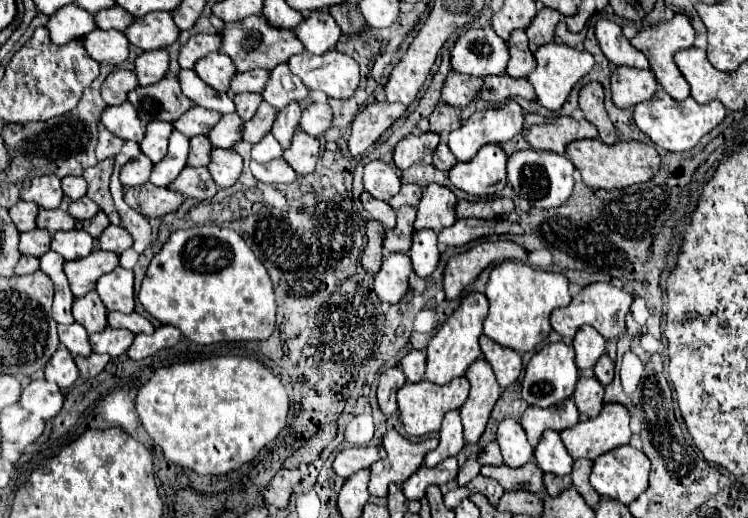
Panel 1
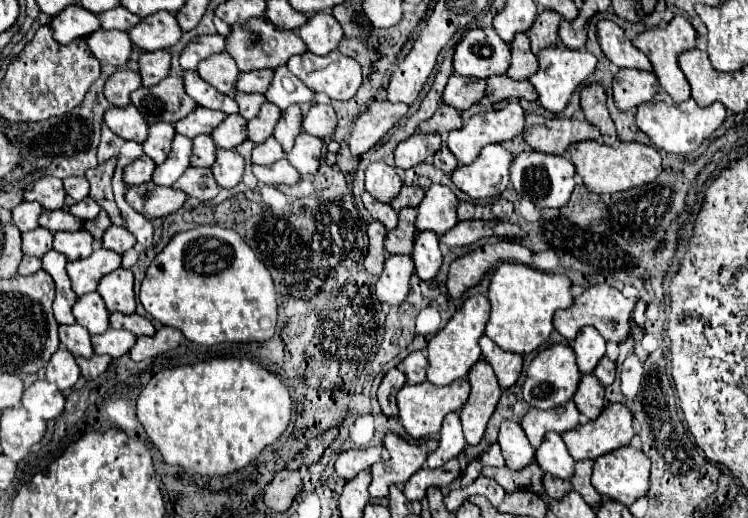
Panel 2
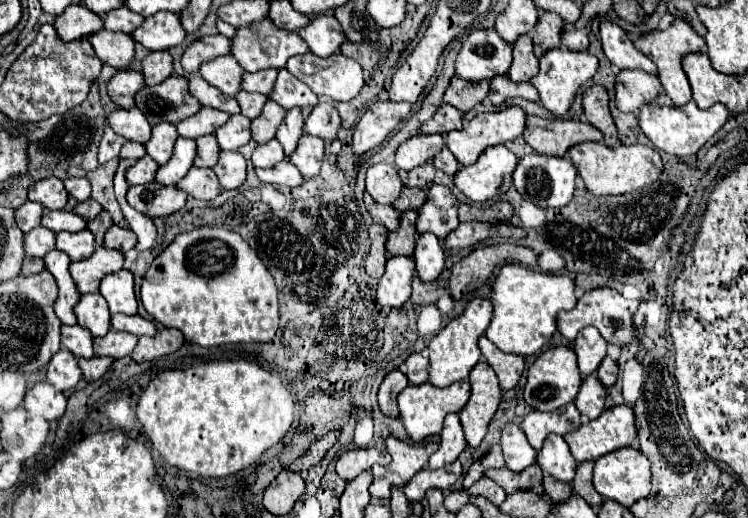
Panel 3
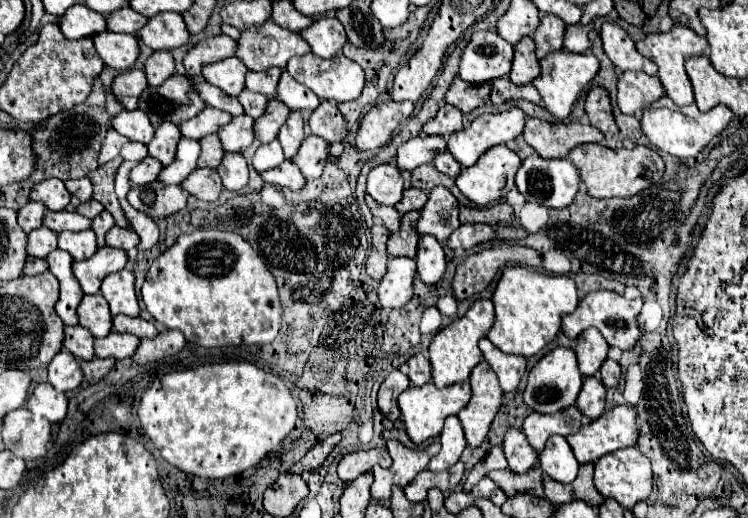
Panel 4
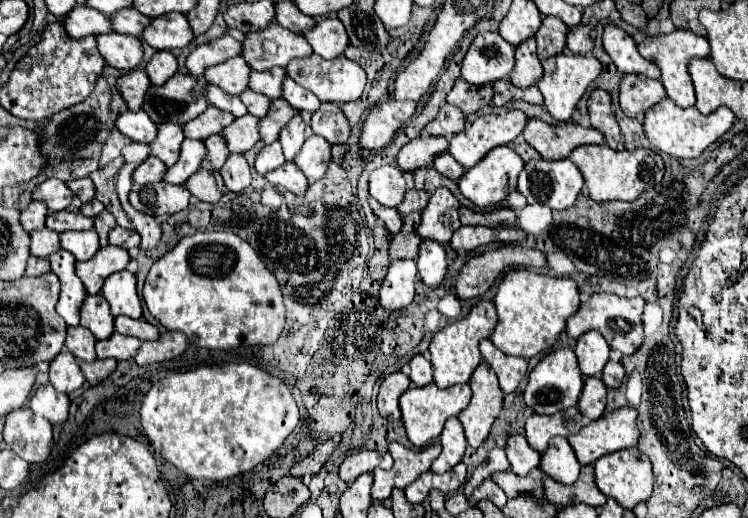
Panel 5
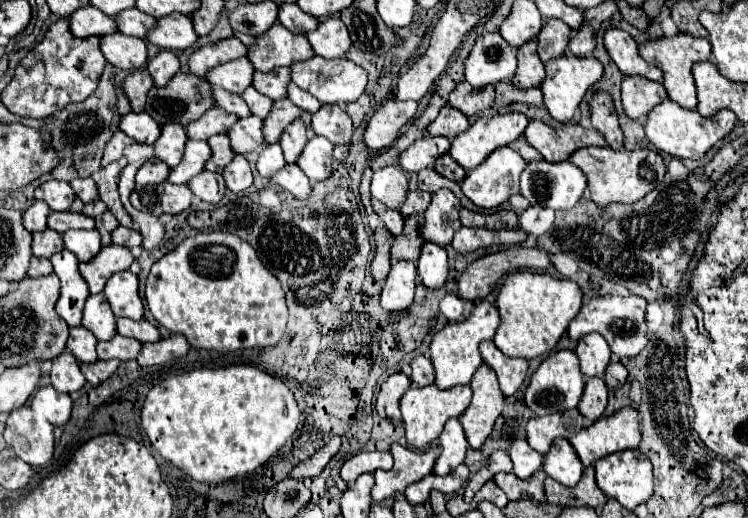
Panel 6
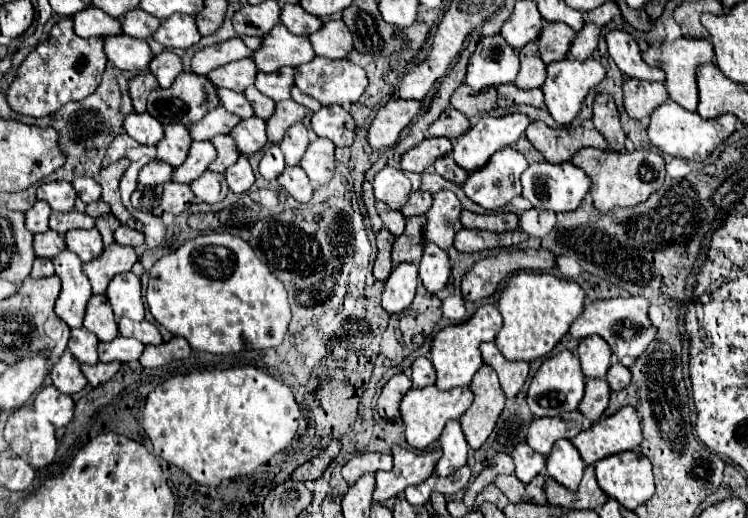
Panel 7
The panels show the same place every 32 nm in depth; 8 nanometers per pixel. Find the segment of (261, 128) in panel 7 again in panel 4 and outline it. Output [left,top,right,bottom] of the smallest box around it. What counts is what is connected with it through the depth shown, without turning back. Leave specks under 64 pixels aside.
[218,114,256,152]

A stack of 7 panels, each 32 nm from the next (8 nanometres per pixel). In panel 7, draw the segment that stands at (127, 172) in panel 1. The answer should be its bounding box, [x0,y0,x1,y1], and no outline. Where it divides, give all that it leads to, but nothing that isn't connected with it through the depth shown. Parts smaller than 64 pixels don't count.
[138,160,174,186]

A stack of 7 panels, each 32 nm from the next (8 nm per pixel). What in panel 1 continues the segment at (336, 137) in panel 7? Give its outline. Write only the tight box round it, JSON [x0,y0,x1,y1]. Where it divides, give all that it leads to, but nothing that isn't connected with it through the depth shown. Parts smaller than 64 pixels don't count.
[300,104,332,136]

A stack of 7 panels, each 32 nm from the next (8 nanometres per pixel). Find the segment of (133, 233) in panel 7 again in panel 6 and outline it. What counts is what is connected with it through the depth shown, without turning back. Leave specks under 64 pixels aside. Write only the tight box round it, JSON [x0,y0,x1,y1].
[112,226,142,248]

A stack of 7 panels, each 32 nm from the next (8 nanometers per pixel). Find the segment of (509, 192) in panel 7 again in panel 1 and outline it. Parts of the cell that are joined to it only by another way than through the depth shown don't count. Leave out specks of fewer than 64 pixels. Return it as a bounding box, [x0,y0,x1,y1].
[448,144,508,198]

